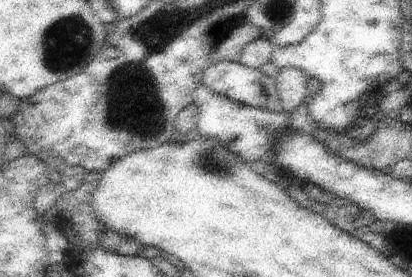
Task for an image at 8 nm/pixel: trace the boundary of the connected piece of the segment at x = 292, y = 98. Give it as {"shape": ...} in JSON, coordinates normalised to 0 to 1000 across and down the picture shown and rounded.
{"shape":[[[689,242],[663,282],[672,300],[687,401],[697,412],[709,408],[750,347],[748,303],[755,278],[738,267],[728,242]]]}

